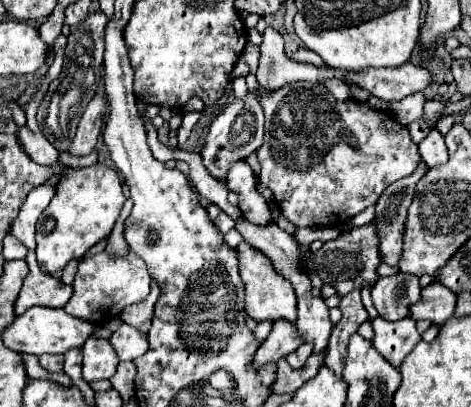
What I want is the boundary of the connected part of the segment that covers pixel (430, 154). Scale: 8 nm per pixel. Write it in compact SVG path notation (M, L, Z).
M433 129L431 135L419 143L419 155L427 163L427 167L437 167L441 163L447 163L449 157L447 157L445 139L437 129Z

